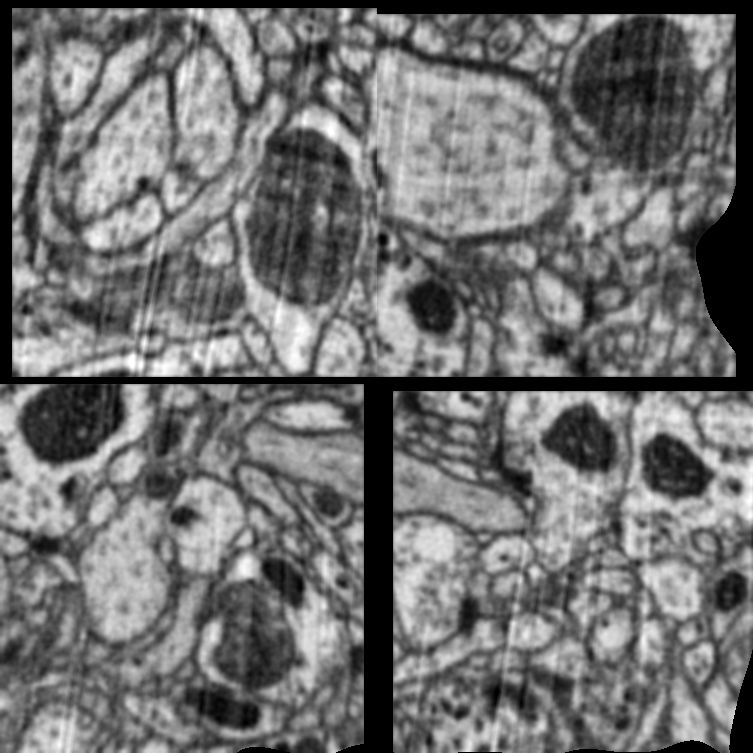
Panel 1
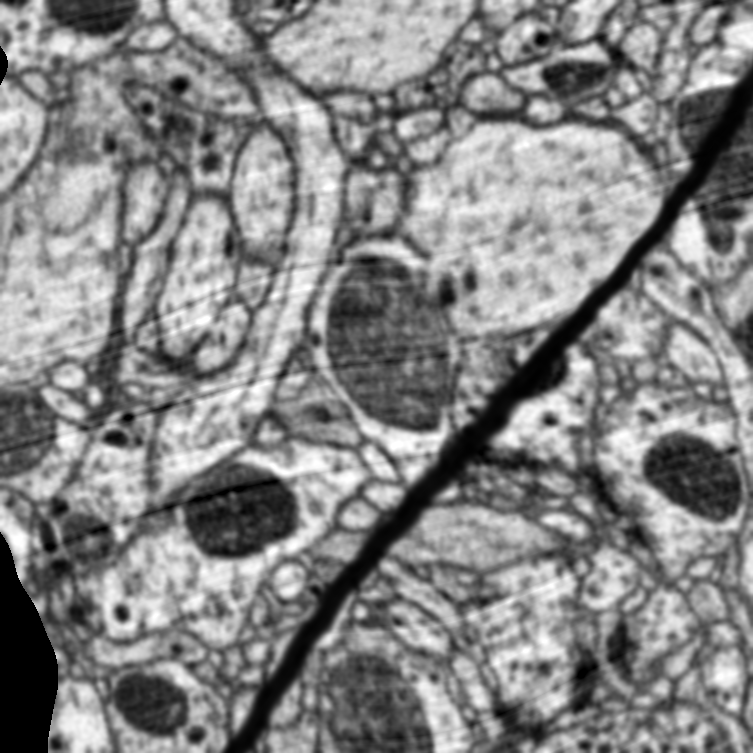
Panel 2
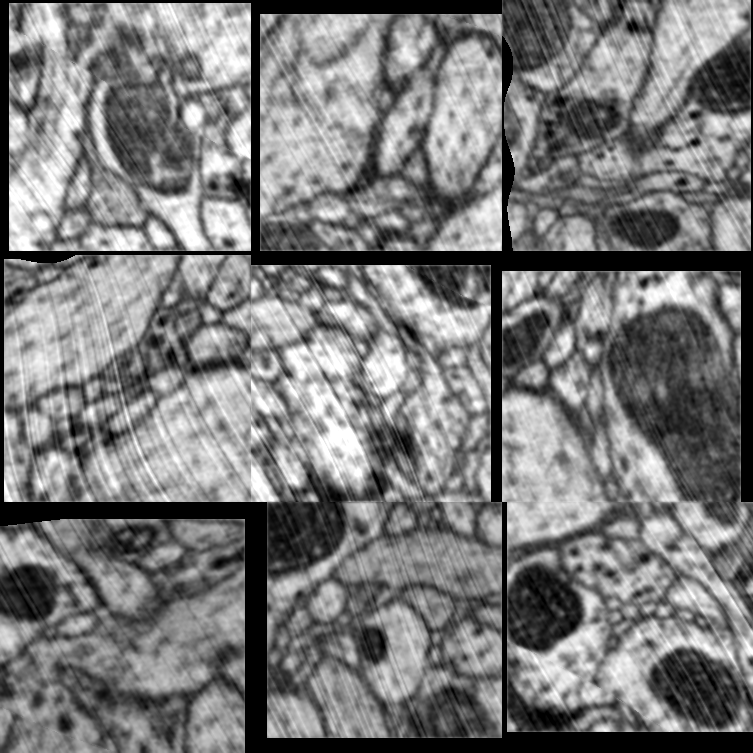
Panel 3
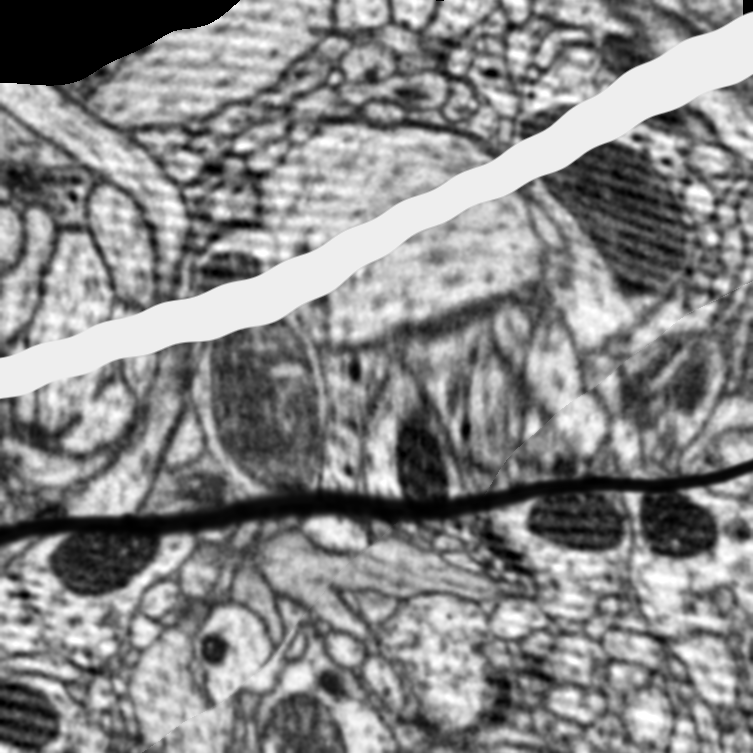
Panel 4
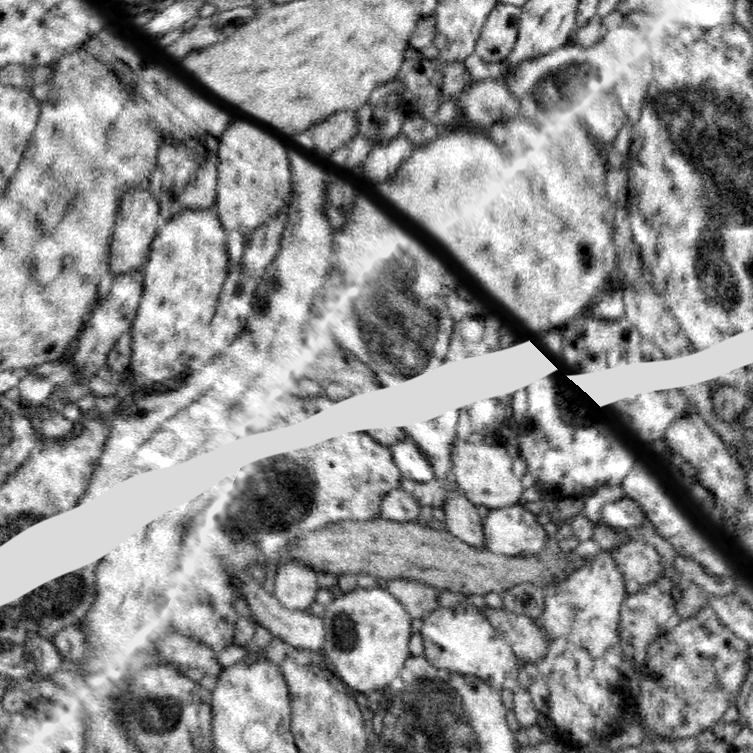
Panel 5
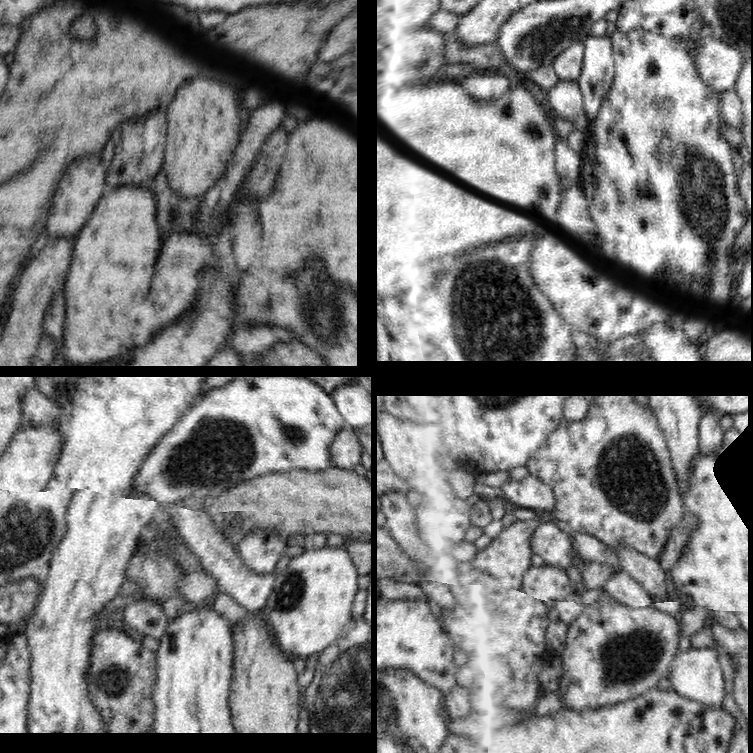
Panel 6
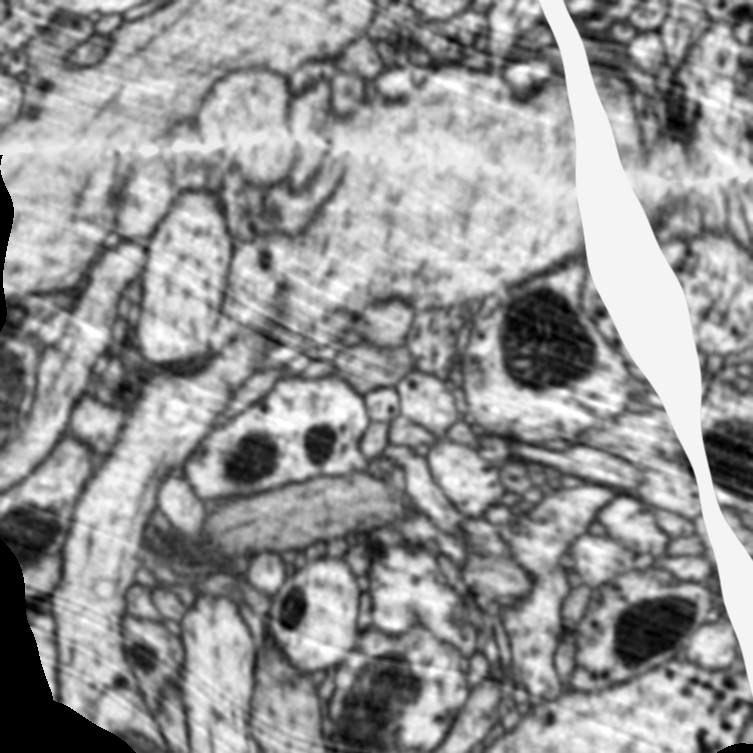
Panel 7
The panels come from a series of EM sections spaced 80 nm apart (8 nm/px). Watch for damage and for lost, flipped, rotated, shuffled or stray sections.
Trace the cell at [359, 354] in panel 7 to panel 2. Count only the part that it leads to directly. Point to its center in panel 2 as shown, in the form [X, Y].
[323, 417]

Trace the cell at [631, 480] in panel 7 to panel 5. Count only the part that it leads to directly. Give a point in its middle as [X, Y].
[624, 514]

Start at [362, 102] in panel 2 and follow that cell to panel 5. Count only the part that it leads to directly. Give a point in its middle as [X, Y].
[332, 133]

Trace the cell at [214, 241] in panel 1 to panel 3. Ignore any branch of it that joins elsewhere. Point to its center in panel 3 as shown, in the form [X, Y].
[81, 188]

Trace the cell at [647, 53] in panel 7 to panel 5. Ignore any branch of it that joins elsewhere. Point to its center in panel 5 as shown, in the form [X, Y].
[604, 120]

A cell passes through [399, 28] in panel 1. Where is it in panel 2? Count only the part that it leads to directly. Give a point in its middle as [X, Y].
[571, 74]

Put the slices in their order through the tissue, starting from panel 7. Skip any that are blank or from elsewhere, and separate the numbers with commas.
7, 6, 5, 3, 2, 4, 1

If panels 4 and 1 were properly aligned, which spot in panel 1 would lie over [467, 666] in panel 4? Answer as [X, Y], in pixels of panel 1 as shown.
[445, 602]

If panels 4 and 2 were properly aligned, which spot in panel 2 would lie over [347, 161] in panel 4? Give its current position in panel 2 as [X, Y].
[506, 163]

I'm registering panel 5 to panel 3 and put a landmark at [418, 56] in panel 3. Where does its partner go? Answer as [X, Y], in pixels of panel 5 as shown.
[141, 219]

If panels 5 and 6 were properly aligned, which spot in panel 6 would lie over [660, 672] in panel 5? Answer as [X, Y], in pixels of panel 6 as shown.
[587, 637]

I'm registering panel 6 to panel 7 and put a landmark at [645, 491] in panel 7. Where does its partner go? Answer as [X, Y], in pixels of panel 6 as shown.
[568, 519]

